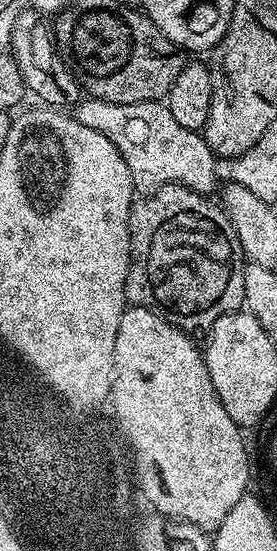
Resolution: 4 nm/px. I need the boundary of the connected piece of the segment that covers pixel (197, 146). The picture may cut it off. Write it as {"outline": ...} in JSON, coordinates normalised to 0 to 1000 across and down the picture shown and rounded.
{"outline":[[[296,176],[292,183],[260,194],[256,205],[285,218],[285,225],[314,225],[314,232],[343,232],[343,240],[372,240],[415,269],[458,290],[458,305],[480,321],[480,343],[498,354],[560,352],[574,341],[614,334],[671,338],[708,352],[765,354],[787,343],[783,299],[791,289],[769,270],[740,260],[736,249],[708,236],[661,232],[661,225],[617,211],[606,191],[581,185],[505,185],[502,189],[401,189],[354,178]]]}

